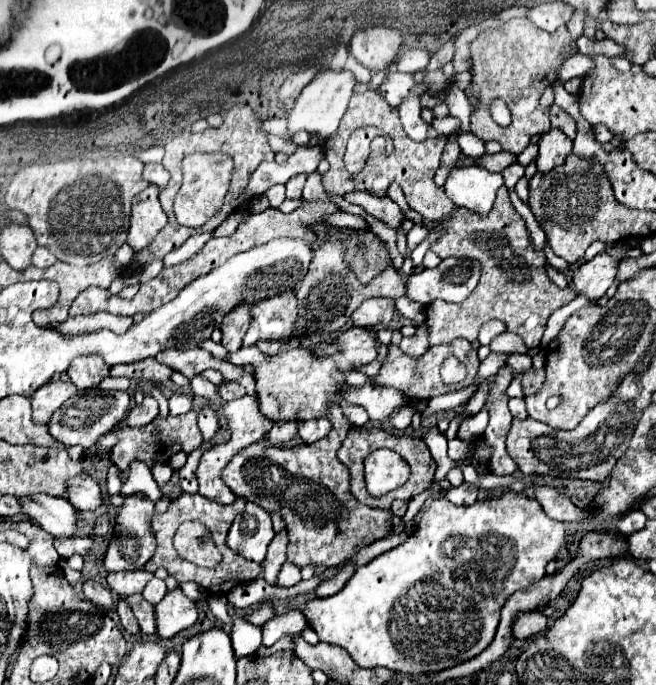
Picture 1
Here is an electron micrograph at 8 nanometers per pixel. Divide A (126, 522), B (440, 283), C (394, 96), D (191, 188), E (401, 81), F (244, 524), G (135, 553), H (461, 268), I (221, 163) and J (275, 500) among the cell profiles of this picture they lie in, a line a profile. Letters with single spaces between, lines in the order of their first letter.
A G
B H
C E
D I
F
J

